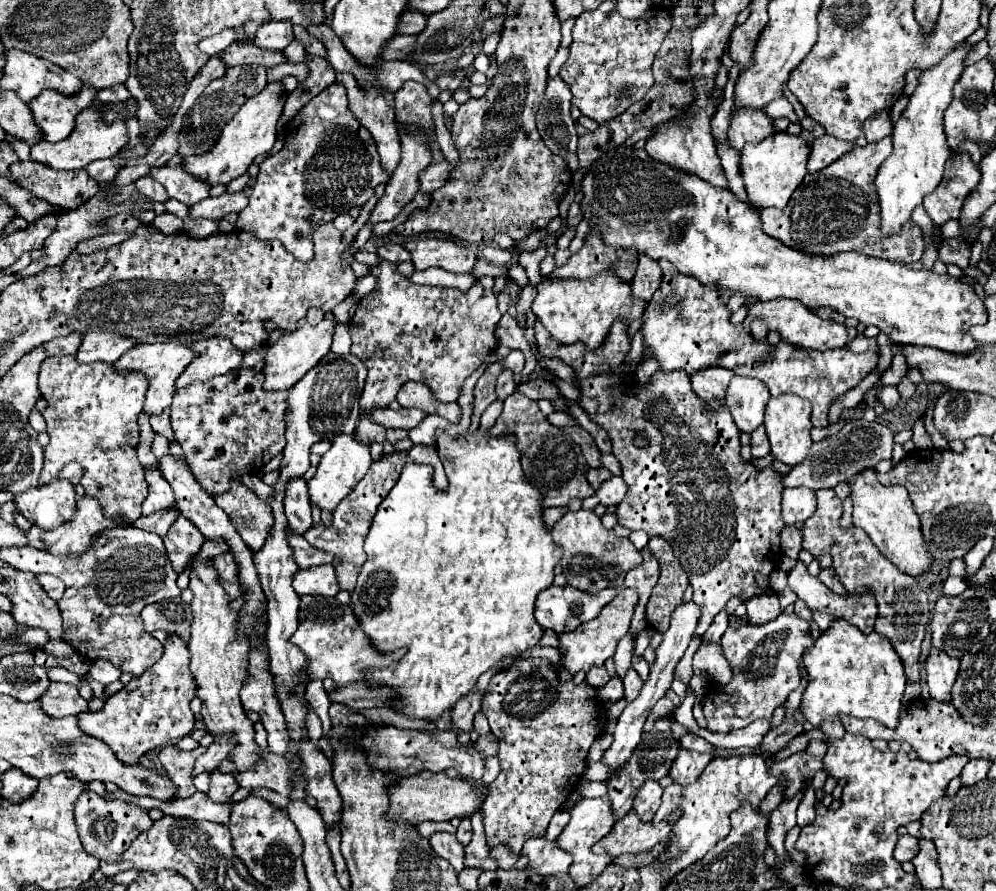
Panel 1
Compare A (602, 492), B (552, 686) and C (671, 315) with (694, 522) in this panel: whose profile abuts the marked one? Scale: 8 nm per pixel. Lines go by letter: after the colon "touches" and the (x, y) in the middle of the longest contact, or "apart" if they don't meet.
A: touches (626, 490)
B: apart
C: touches (676, 370)

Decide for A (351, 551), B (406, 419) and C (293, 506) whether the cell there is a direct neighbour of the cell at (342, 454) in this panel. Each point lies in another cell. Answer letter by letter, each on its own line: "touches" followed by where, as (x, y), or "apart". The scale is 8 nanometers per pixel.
A: touches (352, 488)
B: apart
C: touches (307, 493)

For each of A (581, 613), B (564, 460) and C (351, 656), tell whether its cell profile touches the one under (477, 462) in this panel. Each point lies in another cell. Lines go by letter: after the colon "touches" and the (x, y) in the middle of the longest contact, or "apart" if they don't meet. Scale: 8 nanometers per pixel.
A: touches (534, 604)
B: touches (520, 463)
C: touches (373, 647)

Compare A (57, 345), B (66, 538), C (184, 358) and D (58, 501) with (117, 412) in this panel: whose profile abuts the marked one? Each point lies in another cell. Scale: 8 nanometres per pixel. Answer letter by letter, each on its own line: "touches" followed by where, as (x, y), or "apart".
A: touches (59, 355)
B: touches (101, 508)
C: touches (134, 372)
D: touches (48, 483)

